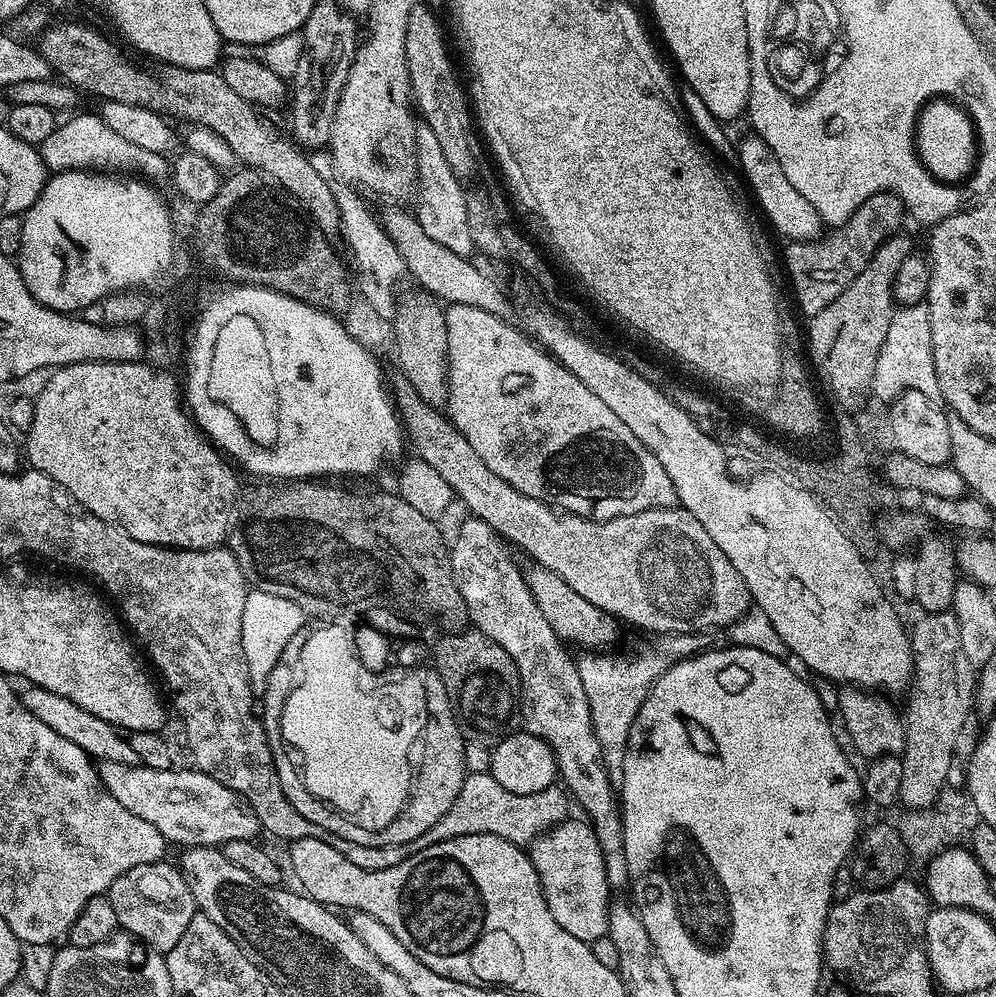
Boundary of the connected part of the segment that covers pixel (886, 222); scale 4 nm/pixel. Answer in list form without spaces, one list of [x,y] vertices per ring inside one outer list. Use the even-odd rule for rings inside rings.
[[[879,192],[866,198],[866,202],[862,202],[844,224],[835,225],[828,237],[791,241],[787,245],[789,248],[783,249],[782,268],[790,281],[795,307],[800,307],[808,318],[826,310],[826,306],[830,306],[830,302],[834,302],[834,298],[838,298],[838,294],[842,294],[842,290],[846,290],[846,286],[866,270],[882,241],[901,231],[904,216],[906,220],[902,198],[892,192]]]

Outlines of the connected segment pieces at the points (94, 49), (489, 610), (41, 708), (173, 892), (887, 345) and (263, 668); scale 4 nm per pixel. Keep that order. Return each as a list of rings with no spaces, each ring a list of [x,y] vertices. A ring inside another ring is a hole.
[[[56,24],[46,29],[40,36],[38,51],[46,58],[53,73],[61,81],[71,84],[77,93],[89,92],[92,96],[101,96],[104,102],[113,100],[139,105],[212,130],[225,139],[241,165],[265,172],[300,201],[307,215],[315,220],[325,234],[335,233],[339,229],[340,207],[336,204],[337,193],[332,192],[327,184],[329,181],[318,174],[318,170],[314,170],[309,155],[302,148],[288,138],[287,141],[276,135],[278,133],[258,121],[255,107],[230,89],[219,71],[172,66],[161,74],[158,81],[153,80],[150,75],[132,67],[116,45],[84,24]]]
[[[467,518],[457,530],[456,541],[451,541],[450,555],[452,557],[452,573],[454,582],[458,582],[458,590],[466,602],[466,608],[471,611],[475,621],[483,625],[487,632],[504,644],[508,652],[520,664],[522,684],[520,685],[520,714],[522,724],[527,731],[542,738],[550,746],[556,759],[556,770],[563,787],[570,793],[571,799],[580,803],[585,817],[591,821],[594,834],[604,851],[604,865],[609,889],[627,889],[628,863],[624,853],[624,821],[621,809],[618,807],[618,792],[614,787],[613,777],[609,776],[604,765],[602,749],[594,734],[594,726],[590,718],[590,702],[586,702],[586,690],[582,690],[582,678],[576,669],[576,660],[567,652],[569,649],[556,637],[550,622],[542,610],[538,610],[538,602],[534,602],[534,594],[530,594],[528,577],[518,565],[512,561],[513,549],[501,537],[497,536],[485,520]]]
[[[28,686],[25,689],[25,692],[22,692],[22,699],[26,710],[30,710],[30,714],[34,714],[34,718],[38,718],[38,722],[46,722],[46,726],[50,726],[50,730],[62,734],[62,738],[70,738],[70,742],[74,742],[74,746],[78,746],[87,756],[92,757],[93,761],[140,763],[138,754],[134,754],[127,735],[110,722],[98,718],[98,714],[90,714],[90,710],[82,710],[82,706],[70,702],[70,698],[62,698],[62,694],[54,694],[54,690],[35,686]]]
[[[159,860],[146,866],[134,866],[119,876],[106,895],[118,914],[120,928],[129,936],[135,936],[155,952],[166,954],[182,938],[190,918],[198,915],[196,899],[190,894],[190,886],[175,863]]]
[[[927,303],[915,304],[909,308],[897,307],[892,314],[890,331],[886,342],[878,350],[878,360],[874,362],[874,378],[871,395],[885,402],[891,402],[906,390],[918,390],[926,397],[926,402],[943,405],[942,390],[938,390],[938,374],[934,370],[934,350],[930,338],[930,314]]]
[[[249,591],[246,606],[242,609],[242,650],[248,659],[248,671],[253,693],[262,694],[268,689],[268,675],[278,666],[282,650],[305,627],[306,614],[290,598],[278,598],[278,594]]]

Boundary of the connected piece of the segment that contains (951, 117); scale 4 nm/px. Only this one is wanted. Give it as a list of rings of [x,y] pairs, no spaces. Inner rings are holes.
[[[944,98],[929,101],[917,116],[914,133],[916,150],[924,168],[939,183],[961,183],[978,158],[978,141],[971,116],[961,106]]]

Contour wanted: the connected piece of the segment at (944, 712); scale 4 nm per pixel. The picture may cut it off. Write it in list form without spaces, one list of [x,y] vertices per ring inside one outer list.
[[[952,611],[942,613],[930,613],[928,615],[921,615],[921,620],[916,625],[911,625],[910,635],[912,638],[912,670],[914,673],[914,683],[910,688],[910,695],[908,700],[908,716],[906,712],[906,735],[904,738],[904,750],[902,753],[902,790],[900,791],[900,804],[905,809],[915,810],[917,808],[931,808],[936,802],[936,797],[944,791],[948,783],[948,775],[950,774],[950,766],[954,762],[952,756],[956,752],[956,743],[960,740],[960,731],[964,728],[964,723],[968,720],[968,715],[973,715],[974,712],[974,697],[976,694],[976,677],[977,673],[974,671],[974,665],[966,662],[966,654],[962,650],[962,634],[958,634],[958,618]]]

